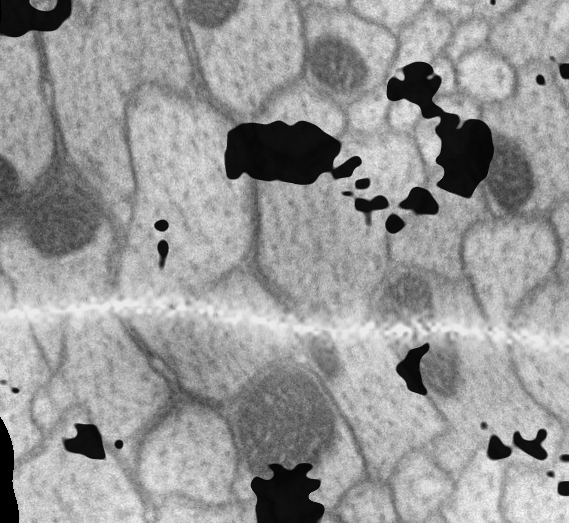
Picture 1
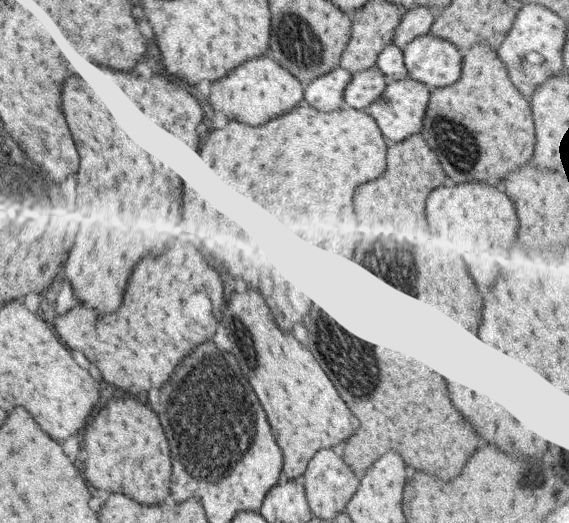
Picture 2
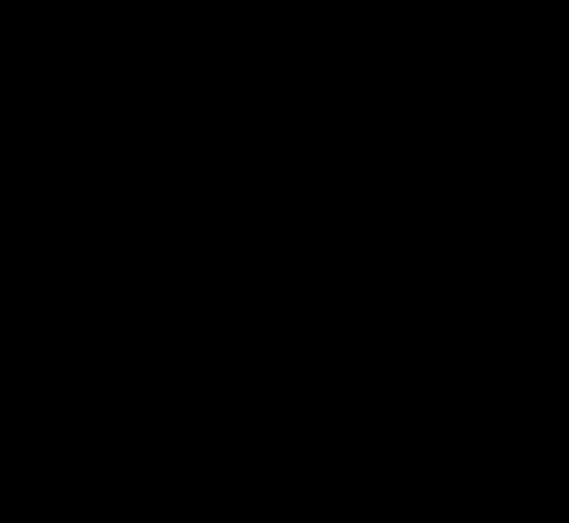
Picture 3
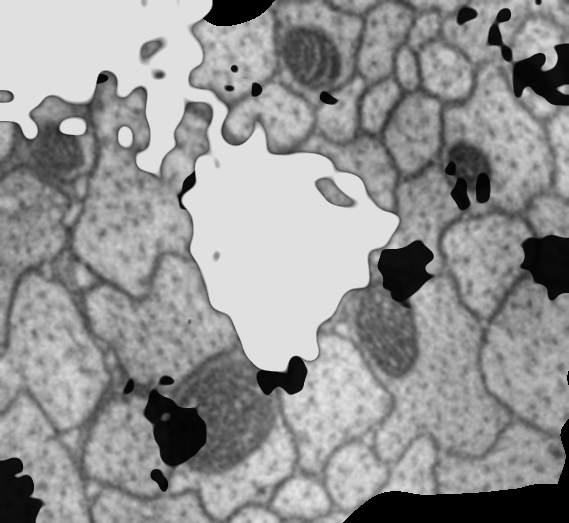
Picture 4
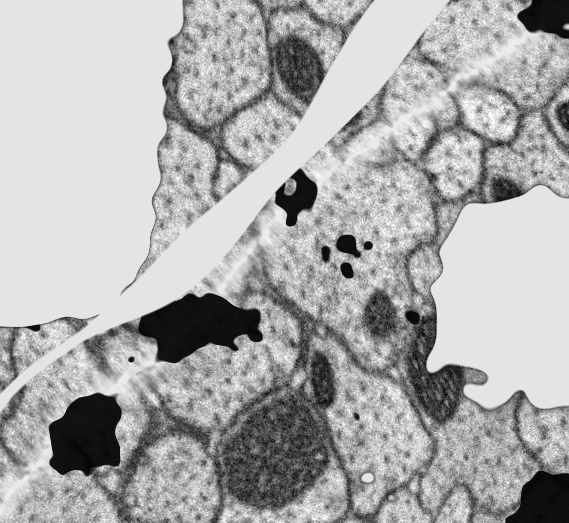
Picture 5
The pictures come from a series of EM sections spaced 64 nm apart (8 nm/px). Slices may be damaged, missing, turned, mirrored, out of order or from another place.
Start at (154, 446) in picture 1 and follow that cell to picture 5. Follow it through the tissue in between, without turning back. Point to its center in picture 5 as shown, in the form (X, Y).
(173, 489)

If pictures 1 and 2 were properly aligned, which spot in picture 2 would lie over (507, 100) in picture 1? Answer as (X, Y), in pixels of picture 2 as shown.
(452, 76)

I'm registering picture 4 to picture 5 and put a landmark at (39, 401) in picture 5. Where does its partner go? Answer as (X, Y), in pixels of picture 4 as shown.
(24, 361)

